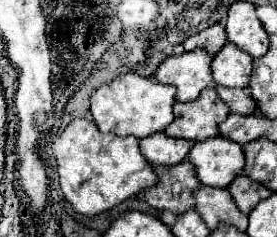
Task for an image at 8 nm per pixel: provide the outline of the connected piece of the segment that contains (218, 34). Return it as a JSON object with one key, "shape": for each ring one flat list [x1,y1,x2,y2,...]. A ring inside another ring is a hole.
{"shape":[[215,23,213,27,197,33,197,35,191,35,183,41,183,49,185,51,193,51,193,49,205,49,207,53,215,55,223,45,227,43,227,33,225,33,225,27,221,23]]}

